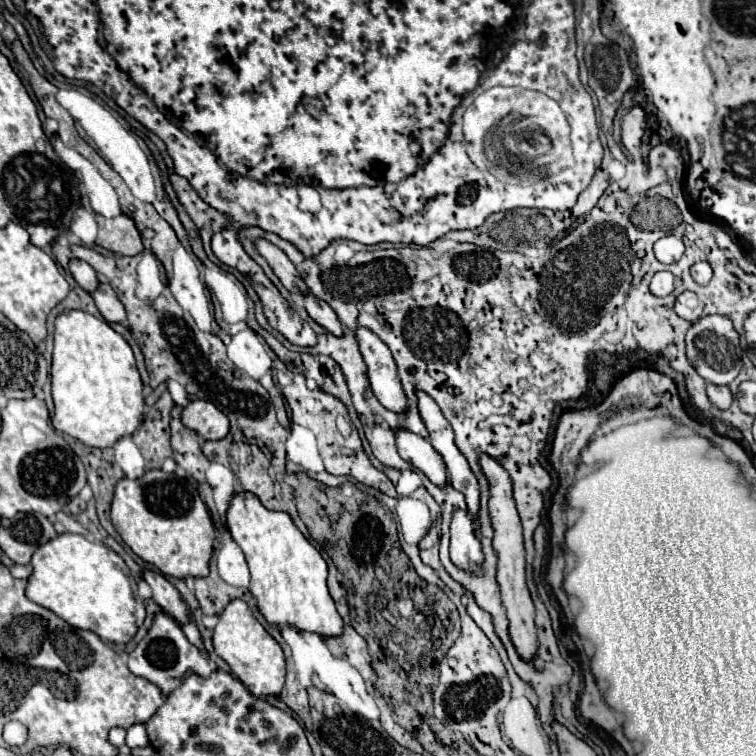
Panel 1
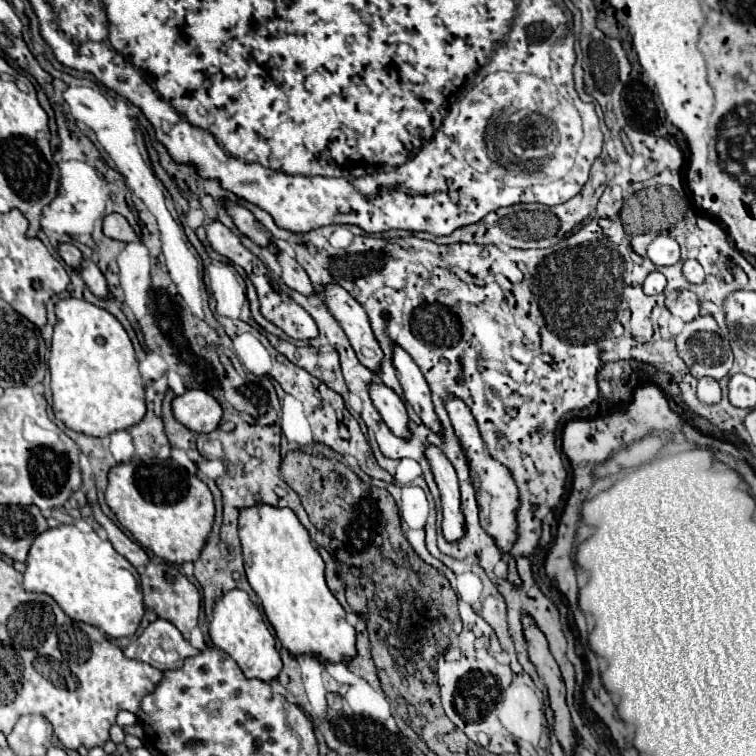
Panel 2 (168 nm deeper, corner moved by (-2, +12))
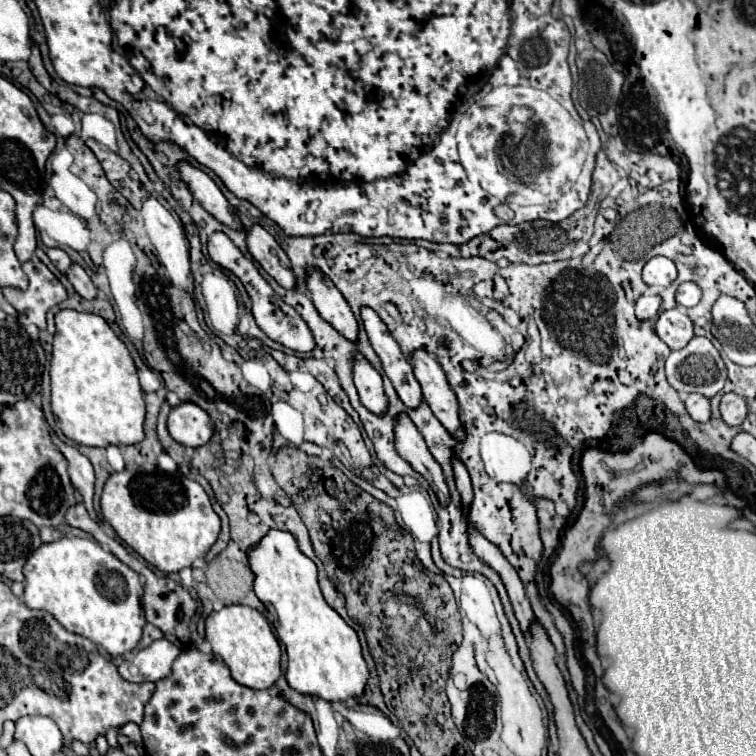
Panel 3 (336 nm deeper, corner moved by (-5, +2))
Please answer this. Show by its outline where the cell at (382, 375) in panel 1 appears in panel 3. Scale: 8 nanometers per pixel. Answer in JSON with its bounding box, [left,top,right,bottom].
[306,268,358,340]

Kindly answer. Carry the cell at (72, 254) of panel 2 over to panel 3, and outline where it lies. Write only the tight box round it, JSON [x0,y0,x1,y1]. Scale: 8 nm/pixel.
[46,248,72,272]

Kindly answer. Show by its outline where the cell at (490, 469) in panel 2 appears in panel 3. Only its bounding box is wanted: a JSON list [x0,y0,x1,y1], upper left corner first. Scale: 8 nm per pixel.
[410,350,464,438]

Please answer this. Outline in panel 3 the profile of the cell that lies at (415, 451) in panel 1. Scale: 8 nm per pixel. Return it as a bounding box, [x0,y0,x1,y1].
[352,358,388,414]

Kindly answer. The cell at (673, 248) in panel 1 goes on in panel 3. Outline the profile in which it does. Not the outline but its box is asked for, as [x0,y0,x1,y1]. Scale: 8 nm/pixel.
[642,256,676,288]

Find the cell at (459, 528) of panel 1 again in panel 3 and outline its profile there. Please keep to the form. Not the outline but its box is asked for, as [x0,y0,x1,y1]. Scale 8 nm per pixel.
[394,412,450,506]

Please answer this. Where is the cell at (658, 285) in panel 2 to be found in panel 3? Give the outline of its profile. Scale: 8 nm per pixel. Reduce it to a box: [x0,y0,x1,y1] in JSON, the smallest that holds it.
[636,294,662,322]

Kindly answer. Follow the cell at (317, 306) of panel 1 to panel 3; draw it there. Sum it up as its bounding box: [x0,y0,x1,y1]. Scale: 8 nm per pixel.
[246,224,296,288]

